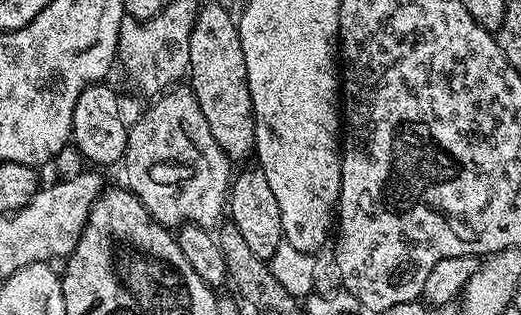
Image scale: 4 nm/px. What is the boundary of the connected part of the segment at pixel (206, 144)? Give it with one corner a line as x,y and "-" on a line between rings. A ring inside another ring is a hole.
176,84
152,101
155,102
144,111
143,118
132,120
127,130
127,146
121,162
121,169
127,172
126,188
142,203
145,211
149,211
151,218
168,231
178,230
179,226
188,223
214,230
224,220
228,208
233,161
210,134
190,84

